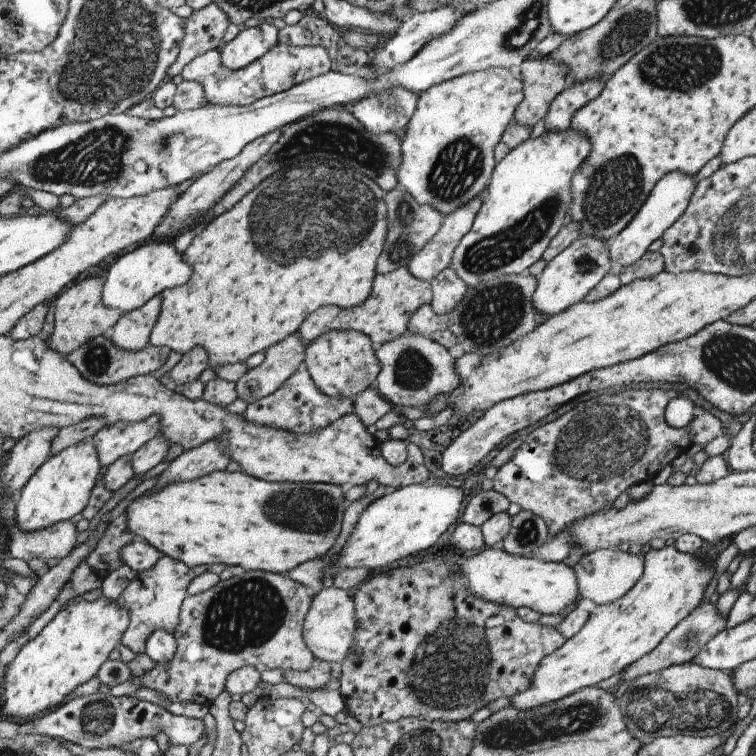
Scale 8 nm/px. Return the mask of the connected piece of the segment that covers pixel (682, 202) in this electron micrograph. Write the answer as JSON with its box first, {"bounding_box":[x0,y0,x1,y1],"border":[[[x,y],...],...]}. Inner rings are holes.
{"bounding_box":[609,170,698,271],"border":[[[675,170],[667,172],[658,180],[634,218],[631,218],[620,232],[609,240],[609,255],[613,262],[613,270],[617,271],[621,266],[635,263],[648,250],[648,246],[660,238],[684,214],[698,184],[694,176]]]}

